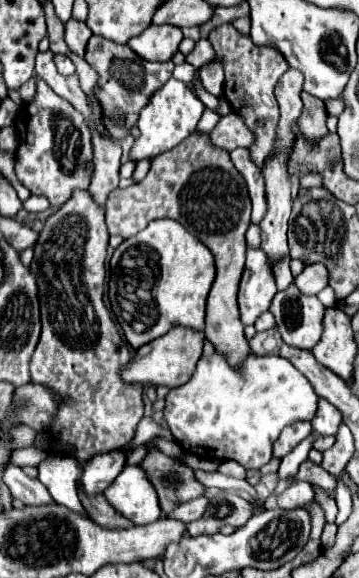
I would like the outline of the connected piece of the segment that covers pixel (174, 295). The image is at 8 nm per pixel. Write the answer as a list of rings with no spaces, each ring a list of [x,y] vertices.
[[[153,220],[133,238],[123,240],[111,256],[109,302],[127,342],[137,350],[167,334],[173,326],[205,328],[205,302],[215,280],[215,260],[205,244],[179,222]]]

